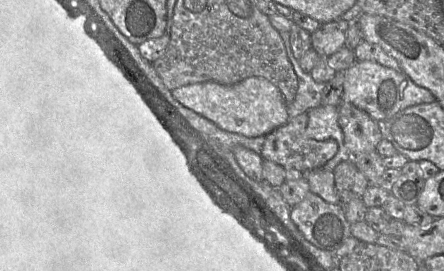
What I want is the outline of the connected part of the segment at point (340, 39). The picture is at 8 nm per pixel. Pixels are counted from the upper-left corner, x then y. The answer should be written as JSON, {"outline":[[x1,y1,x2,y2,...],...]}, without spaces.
{"outline":[[342,18,321,24,314,33,311,33,312,49,320,57,328,57,334,54,344,46,349,25,350,23]]}

